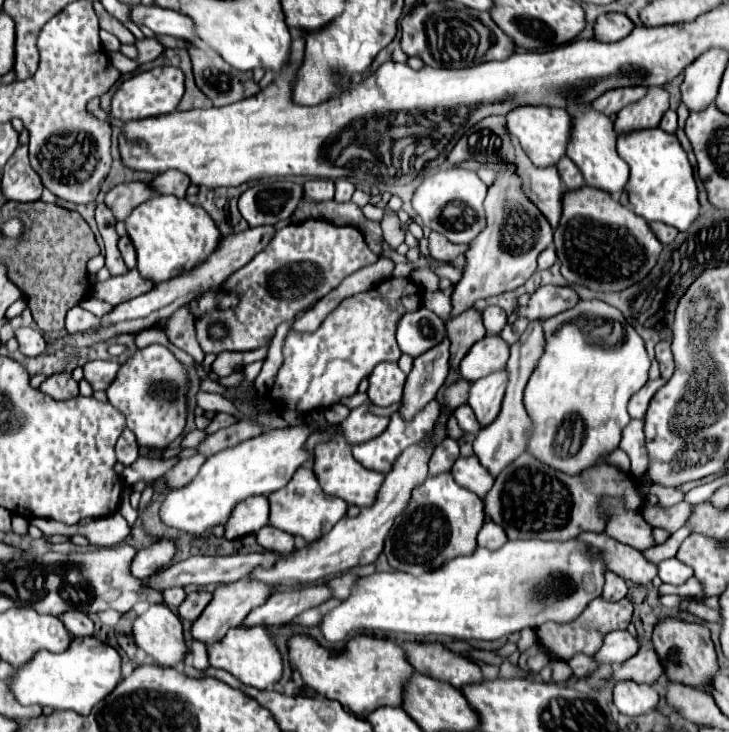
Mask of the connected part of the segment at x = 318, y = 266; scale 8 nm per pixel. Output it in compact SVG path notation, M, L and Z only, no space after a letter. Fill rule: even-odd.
M306 220L290 224L276 232L272 242L256 254L244 268L234 272L222 290L236 292L240 304L230 310L214 310L196 322L198 342L204 352L246 352L266 346L278 324L292 320L298 312L304 312L312 302L318 302L356 270L374 264L378 256L366 246L364 236L354 226L336 226L324 220ZM222 324L226 336L212 340L210 328Z

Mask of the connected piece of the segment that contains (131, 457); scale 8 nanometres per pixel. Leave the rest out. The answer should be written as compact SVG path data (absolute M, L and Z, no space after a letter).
M124 428L124 432L118 438L116 456L118 456L118 462L122 462L124 466L130 466L138 458L138 442L128 428Z

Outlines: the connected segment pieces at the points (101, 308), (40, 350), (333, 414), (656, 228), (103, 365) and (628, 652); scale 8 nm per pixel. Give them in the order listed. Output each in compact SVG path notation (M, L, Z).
M90 296L90 298L86 298L82 304L80 304L82 308L86 308L88 312L92 312L92 314L96 314L98 318L102 318L102 316L106 316L106 314L110 314L110 310L114 308L112 304L108 304L108 302L102 302L102 300L98 300L98 298L94 298L94 296Z
M20 328L16 330L16 340L20 342L20 352L26 356L40 356L46 352L46 340L40 330Z
M334 404L334 406L330 406L330 408L326 410L326 420L328 420L332 426L336 426L336 424L340 424L348 414L350 414L350 410L348 410L346 406Z
M650 222L650 228L652 228L652 232L656 234L656 238L658 238L662 244L672 242L672 240L676 238L676 234L678 234L678 230L676 230L674 226L666 226L664 222Z
M94 360L84 366L84 378L92 386L92 390L106 390L116 378L118 364L106 360Z
M626 630L610 632L604 638L604 646L596 654L596 662L626 662L640 650L640 642Z

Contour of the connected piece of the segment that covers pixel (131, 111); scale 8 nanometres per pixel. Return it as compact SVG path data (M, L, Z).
M152 68L140 74L134 74L132 78L124 80L118 90L112 96L112 118L120 122L130 120L144 120L148 116L160 116L170 114L176 110L180 98L184 94L184 74L180 68Z

